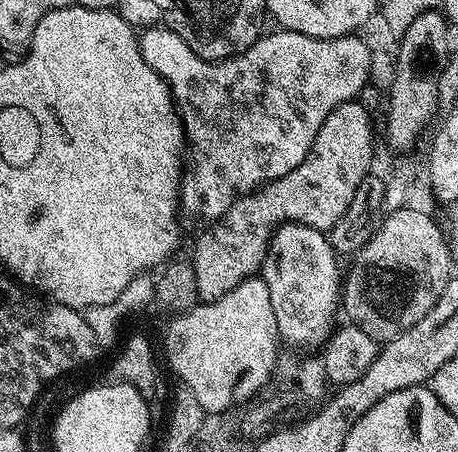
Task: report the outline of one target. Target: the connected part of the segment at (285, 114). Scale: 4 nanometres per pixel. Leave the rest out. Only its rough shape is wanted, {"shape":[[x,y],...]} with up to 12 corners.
{"shape":[[281,29],[225,61],[140,30],[212,223],[295,171],[373,73],[361,35]]}

